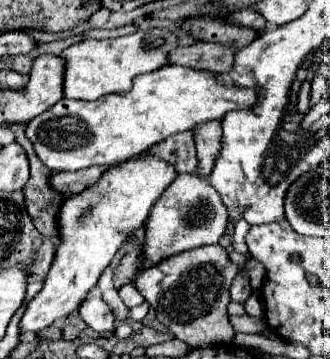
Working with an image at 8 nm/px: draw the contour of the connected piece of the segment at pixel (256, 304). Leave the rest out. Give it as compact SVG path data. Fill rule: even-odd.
M253 293L245 303L243 303L247 315L253 315L253 317L263 317L265 313L265 305L263 305L263 299L259 293Z

